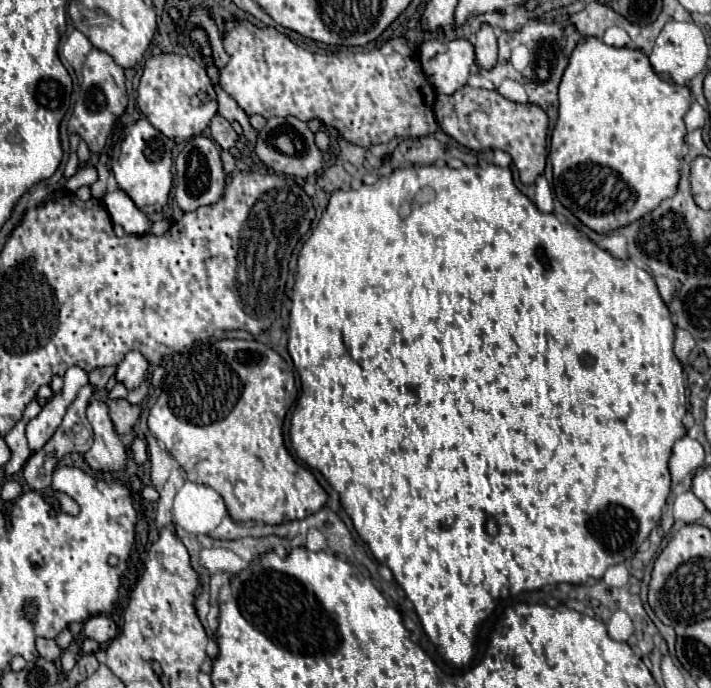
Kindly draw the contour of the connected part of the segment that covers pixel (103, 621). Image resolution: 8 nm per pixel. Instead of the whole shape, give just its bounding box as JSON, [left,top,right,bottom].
[83,615,117,643]

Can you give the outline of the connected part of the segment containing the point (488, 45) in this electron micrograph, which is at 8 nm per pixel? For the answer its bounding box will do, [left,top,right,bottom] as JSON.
[475,23,497,69]

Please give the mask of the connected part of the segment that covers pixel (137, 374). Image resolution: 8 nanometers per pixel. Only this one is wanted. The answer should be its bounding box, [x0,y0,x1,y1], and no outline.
[115,351,149,391]

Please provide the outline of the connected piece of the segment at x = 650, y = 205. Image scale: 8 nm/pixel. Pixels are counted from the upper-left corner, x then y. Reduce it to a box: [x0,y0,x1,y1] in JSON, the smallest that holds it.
[549,37,689,233]

